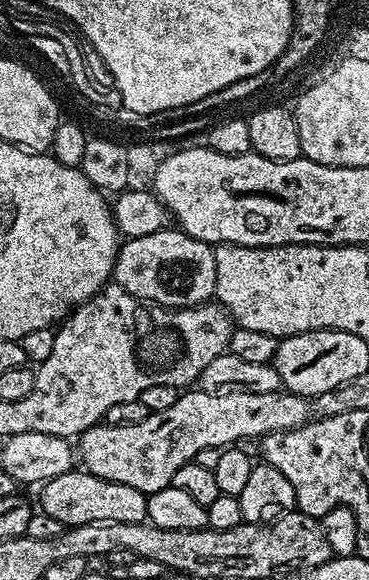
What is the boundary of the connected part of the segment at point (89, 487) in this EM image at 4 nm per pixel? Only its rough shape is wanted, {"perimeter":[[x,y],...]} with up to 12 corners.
{"perimeter":[[84,470],[40,485],[62,526],[147,520],[146,493]]}

